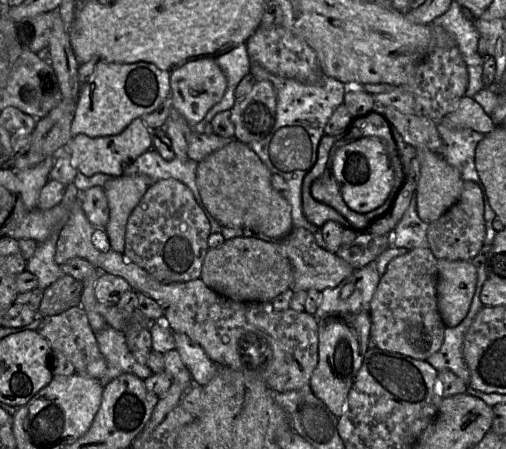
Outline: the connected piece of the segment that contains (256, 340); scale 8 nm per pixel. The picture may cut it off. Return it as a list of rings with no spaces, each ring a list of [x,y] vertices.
[[[77,201],[73,208],[71,209],[63,227],[61,228],[57,243],[56,243],[56,252],[55,252],[55,261],[58,265],[61,267],[63,264],[75,257],[83,258],[91,262],[98,270],[99,272],[105,272],[110,273],[115,276],[119,276],[124,278],[131,286],[132,289],[134,289],[136,292],[145,293],[148,296],[150,296],[152,299],[154,299],[162,308],[163,310],[163,322],[175,333],[182,333],[186,334],[193,342],[200,345],[203,350],[205,351],[206,355],[210,360],[217,363],[218,365],[222,367],[230,367],[232,369],[241,371],[245,373],[246,375],[253,375],[263,382],[266,383],[266,385],[274,391],[274,393],[277,392],[287,392],[292,390],[299,390],[303,388],[309,387],[310,379],[312,376],[313,371],[317,367],[318,359],[319,359],[319,353],[318,353],[318,346],[319,346],[319,335],[318,335],[318,319],[314,315],[310,315],[306,312],[296,312],[292,309],[288,309],[285,311],[276,311],[271,302],[240,302],[228,299],[226,297],[223,297],[216,293],[214,290],[209,288],[200,278],[188,282],[183,283],[171,283],[171,284],[161,284],[156,279],[152,277],[152,275],[147,272],[145,269],[139,267],[138,265],[128,261],[123,254],[117,253],[113,251],[112,249],[109,249],[109,240],[107,240],[107,245],[105,247],[102,246],[101,243],[95,244],[94,243],[94,233],[98,229],[95,228],[88,220],[88,218],[85,215],[85,212],[79,202]]]

